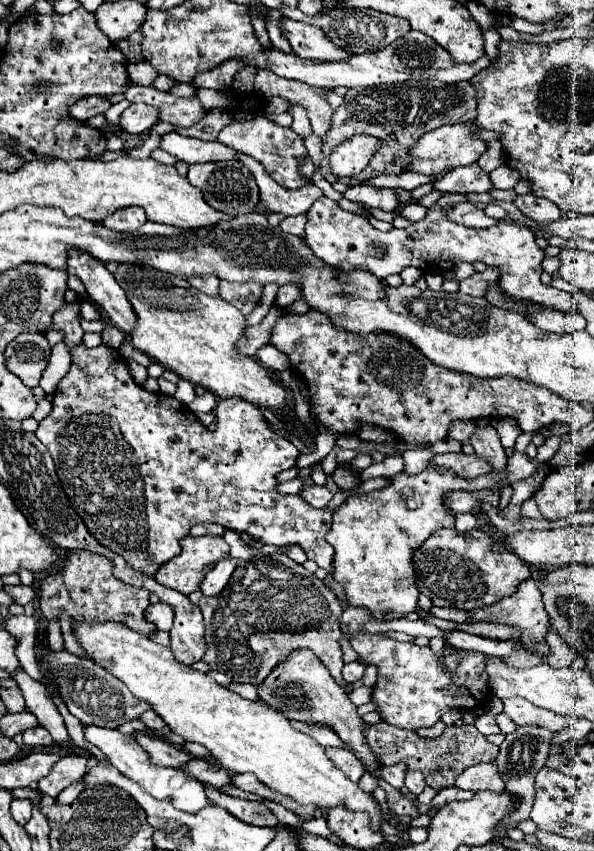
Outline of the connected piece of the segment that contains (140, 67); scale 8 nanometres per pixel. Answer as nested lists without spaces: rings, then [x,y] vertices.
[[[137,62],[137,64],[129,64],[129,80],[133,84],[145,84],[145,86],[151,86],[157,78],[157,70],[147,64],[147,62]]]

